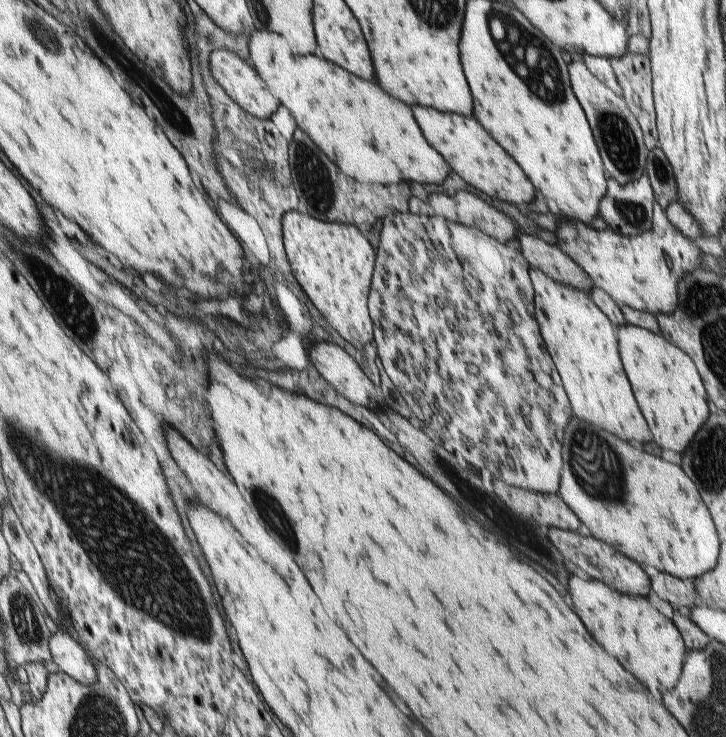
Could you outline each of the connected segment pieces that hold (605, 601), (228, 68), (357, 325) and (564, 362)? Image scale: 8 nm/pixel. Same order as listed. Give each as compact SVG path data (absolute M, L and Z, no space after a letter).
M572 574L568 590L576 614L594 636L594 640L602 644L610 656L618 656L622 664L626 664L628 654L630 672L634 672L634 676L638 676L638 680L650 692L654 692L658 700L678 684L688 650L676 625L664 618L658 610L654 610L648 600L618 592L602 581L592 578L584 580Z
M213 50L209 56L209 67L217 84L223 88L223 91L230 96L234 103L249 115L258 116L258 118L270 118L278 110L279 100L266 88L262 76L256 72L251 64L244 62L231 50Z
M298 211L285 212L281 220L283 245L293 275L328 324L358 350L372 342L368 290L374 272L374 250L354 225L321 221Z
M530 268L529 276L534 290L535 316L539 322L540 332L546 340L548 352L550 352L558 372L562 372L562 384L566 388L566 392L569 393L575 416L608 432L614 432L616 436L622 436L622 440L636 440L636 442L644 442L644 444L652 442L653 436L650 427L640 412L619 355L614 324L584 291L557 282L548 273L542 272L540 268Z

